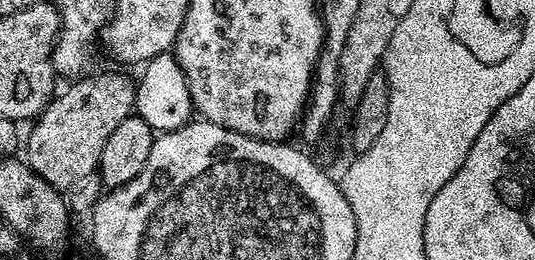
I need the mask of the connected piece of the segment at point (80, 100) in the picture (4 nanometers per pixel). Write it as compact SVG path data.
M100 73L96 77L83 76L75 80L62 94L55 96L41 113L37 114L33 122L34 130L26 141L26 154L24 160L40 179L44 179L53 189L67 191L77 181L85 179L89 173L93 174L98 168L98 160L104 151L104 143L108 143L108 135L124 123L124 119L135 112L133 80L129 81L122 73Z

